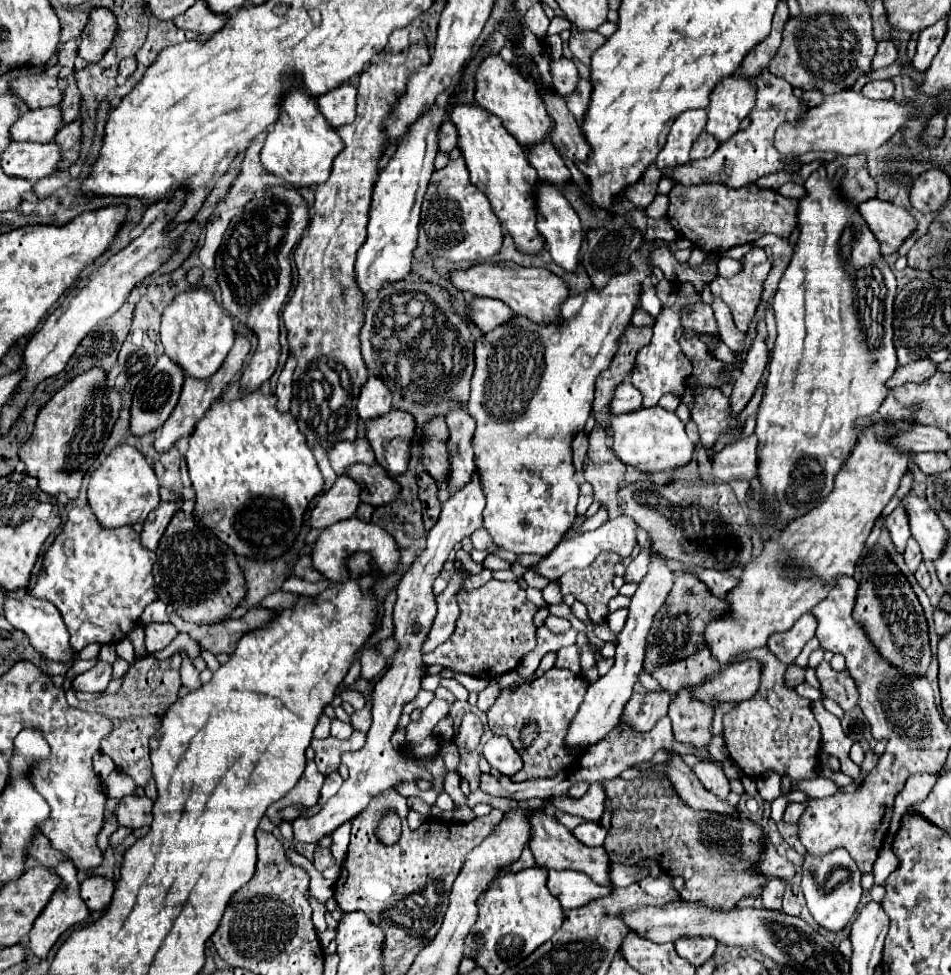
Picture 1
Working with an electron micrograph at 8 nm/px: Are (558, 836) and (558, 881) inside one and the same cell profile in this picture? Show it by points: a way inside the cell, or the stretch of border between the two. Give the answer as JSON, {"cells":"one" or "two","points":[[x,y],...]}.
{"cells":"two","points":[[548,869],[560,871],[579,871],[589,876],[589,878],[591,878],[591,880],[595,882],[595,884],[598,884],[599,886],[612,887]]}

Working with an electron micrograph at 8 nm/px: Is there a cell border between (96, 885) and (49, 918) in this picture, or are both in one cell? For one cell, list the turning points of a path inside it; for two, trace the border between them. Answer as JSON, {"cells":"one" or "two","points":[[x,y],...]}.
{"cells":"two","points":[[81,876],[80,895],[83,899],[83,902],[85,902],[87,908],[90,911]]}

